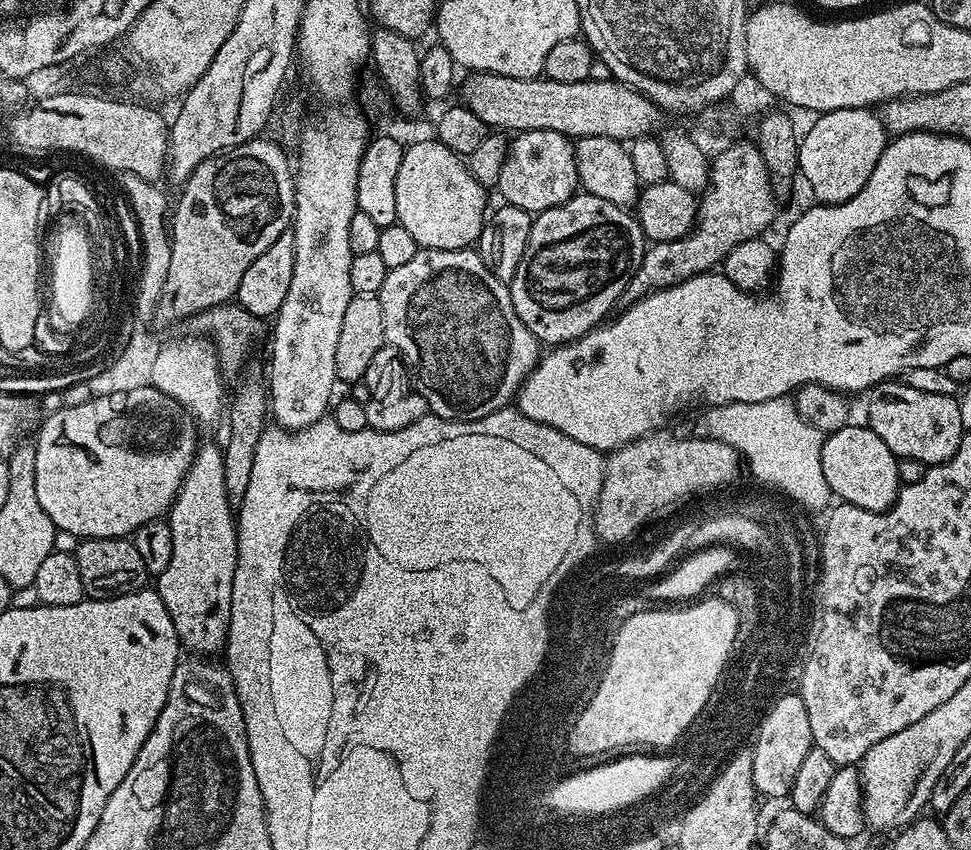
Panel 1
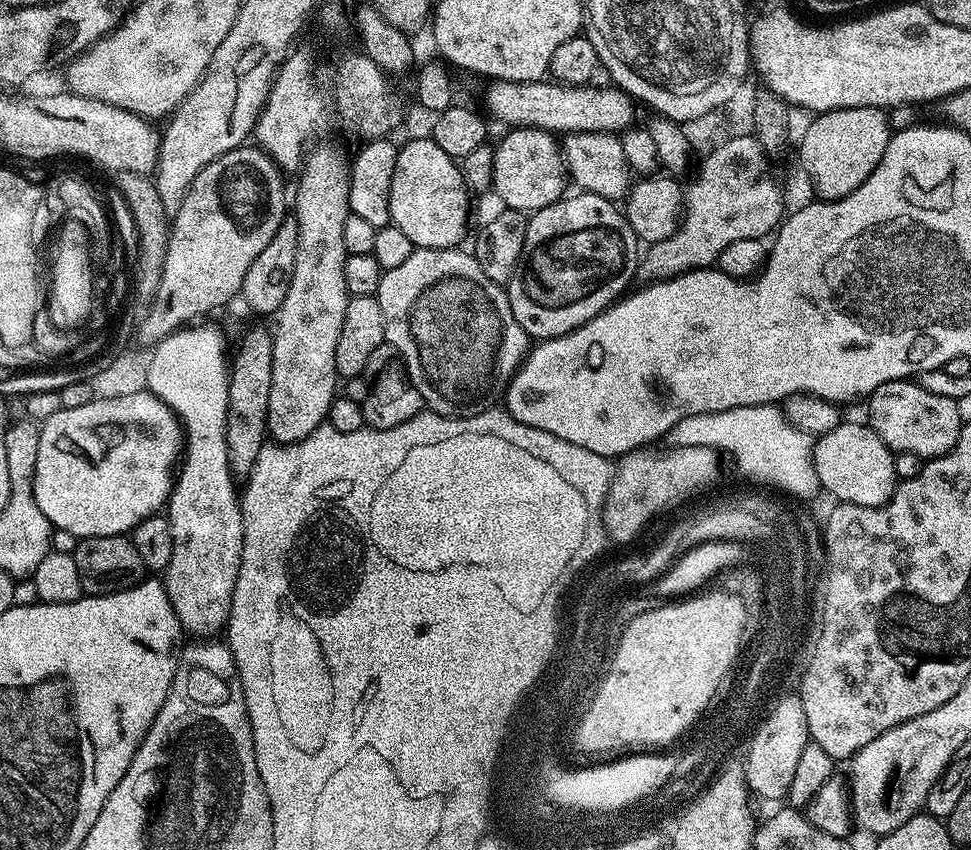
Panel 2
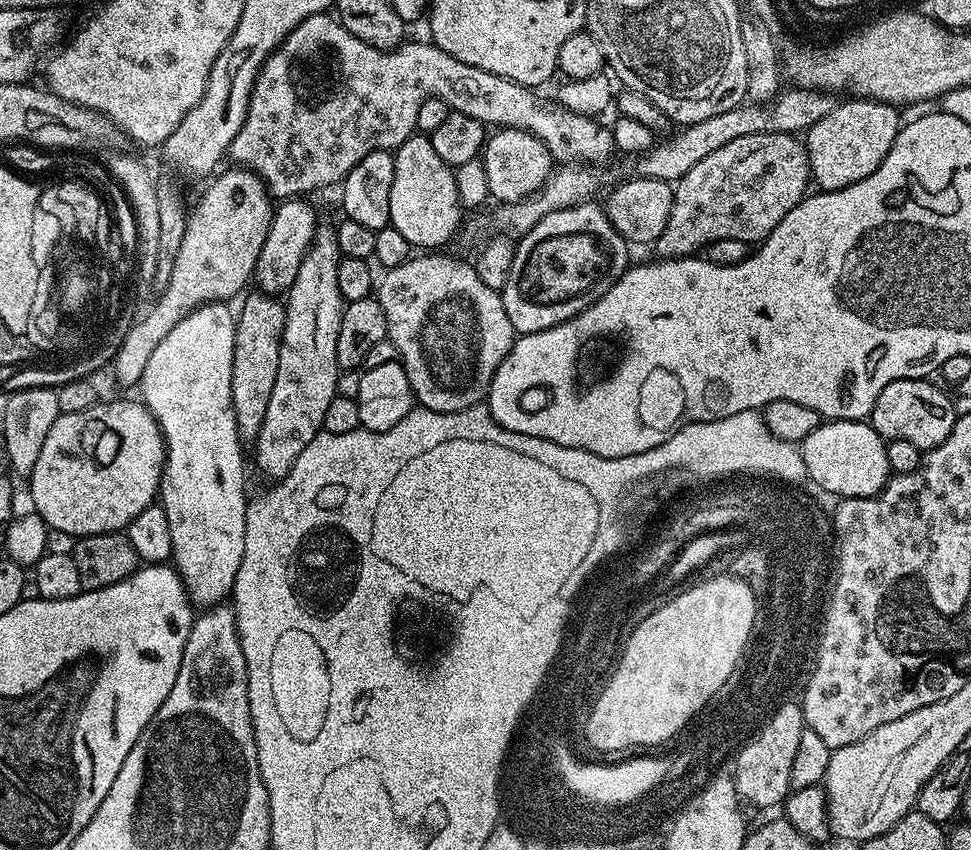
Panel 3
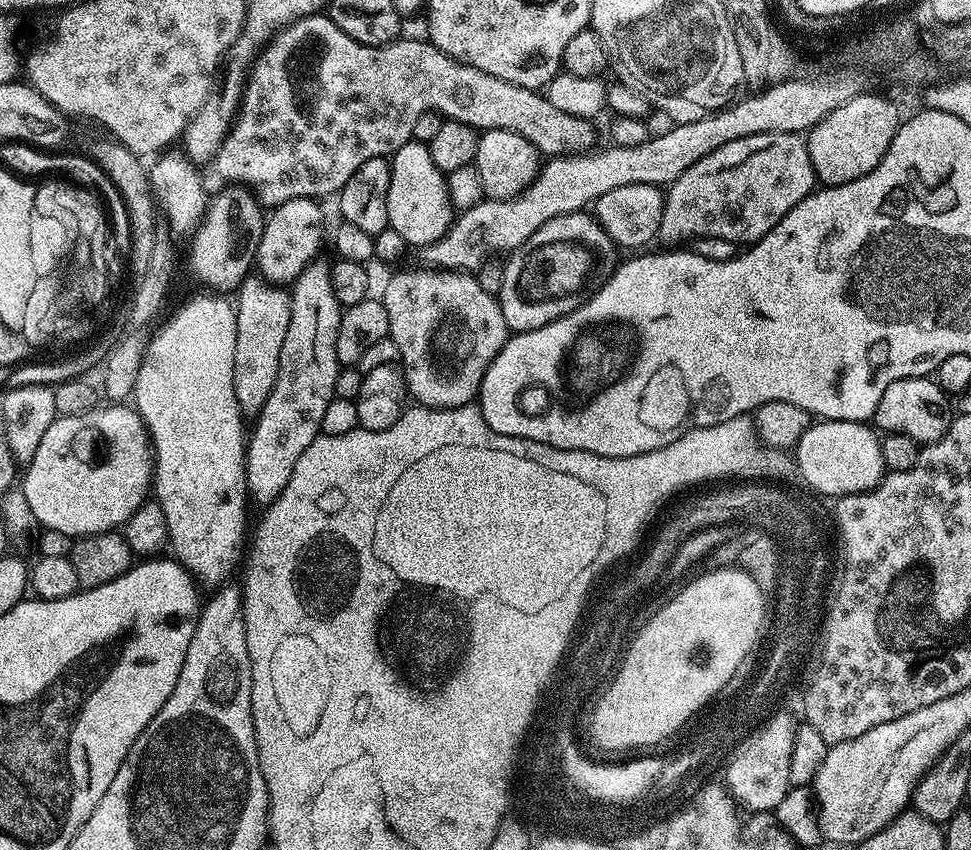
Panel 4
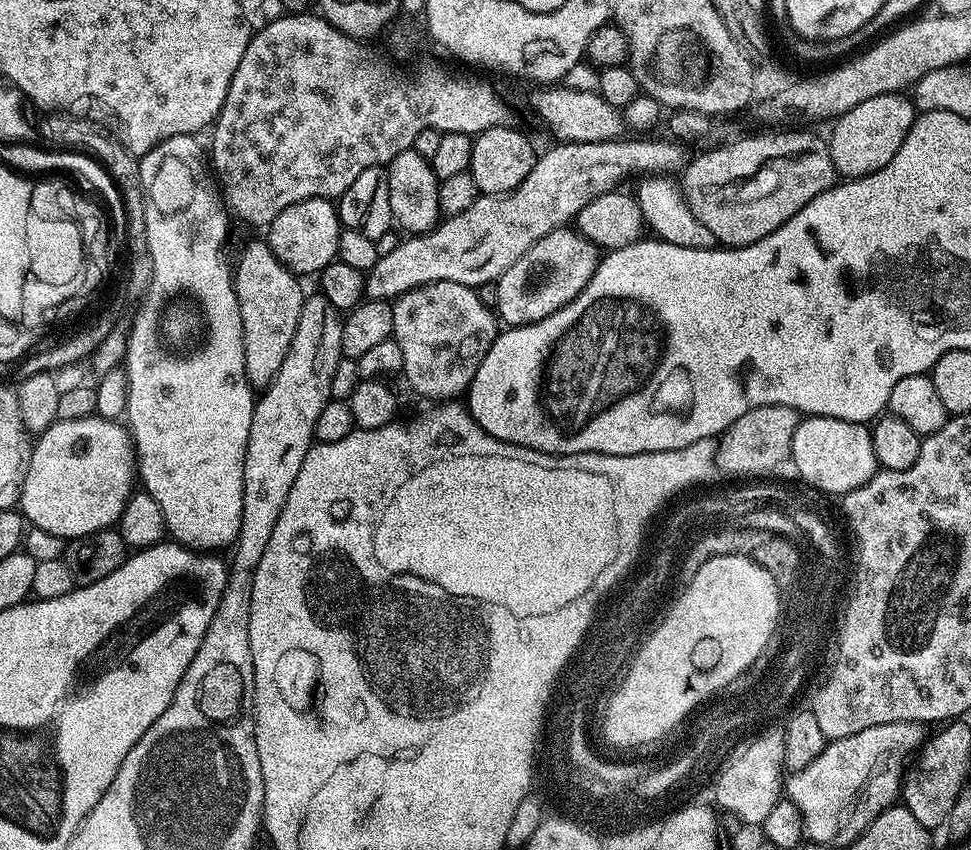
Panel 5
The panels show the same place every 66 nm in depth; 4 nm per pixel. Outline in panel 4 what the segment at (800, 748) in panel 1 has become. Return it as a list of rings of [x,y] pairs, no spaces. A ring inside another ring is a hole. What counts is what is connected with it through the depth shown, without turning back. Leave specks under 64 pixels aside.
[[[791,715],[780,716],[773,720],[761,735],[754,736],[747,743],[742,744],[740,752],[732,763],[732,771],[723,776],[723,783],[732,781],[728,795],[736,801],[737,805],[749,808],[752,812],[771,813],[786,798],[791,785],[790,766],[791,755],[794,752],[797,721]]]

